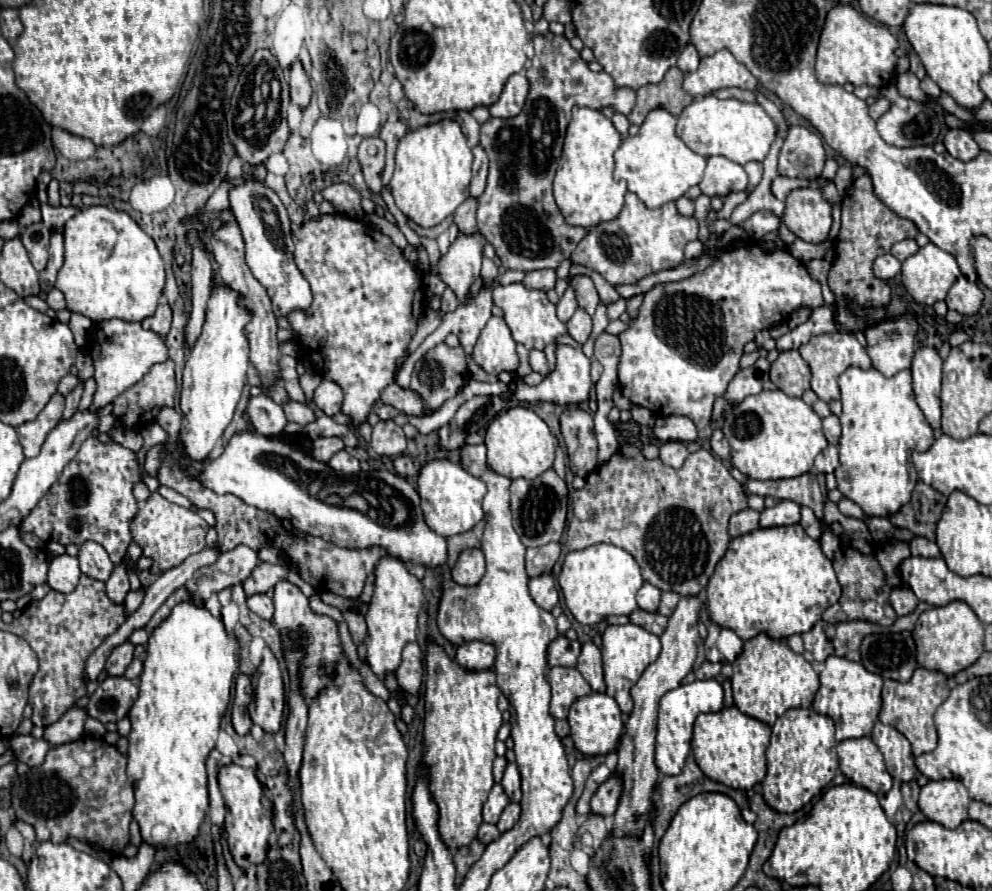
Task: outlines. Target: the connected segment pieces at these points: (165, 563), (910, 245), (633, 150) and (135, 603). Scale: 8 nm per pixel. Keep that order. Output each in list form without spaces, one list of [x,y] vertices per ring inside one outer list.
[[[152,492],[150,498],[140,506],[134,522],[132,522],[132,538],[144,550],[144,556],[154,558],[154,566],[150,572],[160,574],[178,564],[182,564],[190,554],[200,552],[206,546],[206,532],[210,526],[194,512],[168,502],[158,492]]]
[[[914,238],[900,240],[900,242],[896,242],[896,244],[892,246],[892,250],[890,250],[890,254],[896,256],[900,262],[904,262],[904,260],[906,260],[908,256],[912,256],[914,252],[918,252],[918,244],[916,244]]]
[[[664,108],[650,110],[638,134],[624,138],[614,158],[614,178],[624,180],[628,184],[628,190],[634,192],[648,208],[658,208],[666,202],[674,202],[684,196],[690,186],[700,184],[706,168],[706,158],[690,150],[676,136],[676,118]]]
[[[140,588],[140,590],[130,590],[128,596],[126,596],[126,600],[124,600],[124,604],[126,604],[126,614],[132,614],[132,612],[142,604],[142,600],[144,600],[144,588]]]

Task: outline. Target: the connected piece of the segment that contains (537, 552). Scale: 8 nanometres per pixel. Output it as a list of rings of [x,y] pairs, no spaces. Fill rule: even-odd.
[[[550,542],[538,548],[528,548],[526,552],[526,570],[528,576],[540,576],[544,572],[550,572],[552,566],[556,564],[560,556],[560,544],[558,542]]]

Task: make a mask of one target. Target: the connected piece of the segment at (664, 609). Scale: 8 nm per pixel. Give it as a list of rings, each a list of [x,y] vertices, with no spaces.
[[[662,592],[662,600],[660,600],[660,606],[658,606],[658,614],[662,616],[670,616],[678,604],[680,596],[676,592]]]

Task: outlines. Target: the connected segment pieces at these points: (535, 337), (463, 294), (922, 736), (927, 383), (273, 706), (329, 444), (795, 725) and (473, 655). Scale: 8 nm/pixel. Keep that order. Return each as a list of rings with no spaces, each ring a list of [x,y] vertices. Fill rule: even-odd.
[[[514,282],[508,286],[496,286],[494,288],[494,300],[504,312],[504,320],[508,328],[512,330],[512,336],[516,342],[522,342],[528,350],[538,348],[544,350],[550,342],[554,342],[558,336],[568,334],[566,324],[558,320],[556,316],[556,306],[546,298],[546,292],[542,290],[530,290],[522,282]]]
[[[478,232],[474,234],[458,234],[458,238],[450,244],[448,252],[440,256],[436,270],[438,276],[452,288],[460,300],[470,298],[470,284],[480,278],[484,242]]]
[[[916,668],[914,676],[908,682],[894,682],[894,680],[884,682],[880,720],[900,730],[912,742],[914,756],[932,752],[938,742],[934,713],[936,708],[948,698],[948,694],[950,694],[950,686],[948,686],[946,674],[938,670],[928,670],[928,668]],[[922,680],[928,680],[928,682],[922,682]]]
[[[918,348],[912,362],[914,394],[930,426],[940,434],[940,378],[942,358],[936,348]]]
[[[264,648],[262,664],[252,674],[254,702],[248,706],[250,718],[254,724],[262,726],[264,732],[276,734],[284,716],[284,682],[278,660]]]
[[[316,438],[312,442],[312,456],[320,462],[328,462],[336,452],[340,452],[344,448],[344,442],[340,438]]]
[[[790,708],[776,720],[766,750],[768,774],[762,780],[764,800],[770,808],[776,812],[792,814],[832,782],[838,772],[838,758],[832,752],[832,742],[836,748],[834,720],[830,720],[830,716],[814,712],[812,708]]]
[[[466,642],[456,650],[456,662],[464,670],[488,670],[496,658],[494,646],[484,642]]]

